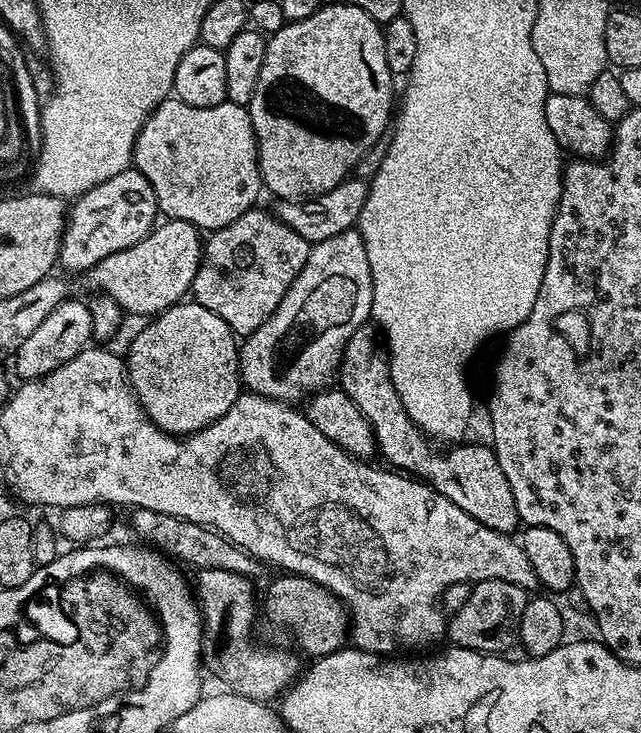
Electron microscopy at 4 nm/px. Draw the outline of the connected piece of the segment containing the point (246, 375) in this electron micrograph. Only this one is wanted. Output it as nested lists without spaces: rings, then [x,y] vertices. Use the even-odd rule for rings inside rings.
[[[349,230],[342,234],[334,234],[334,238],[326,238],[320,244],[311,245],[308,250],[308,257],[306,258],[306,266],[302,266],[298,278],[294,278],[290,290],[286,292],[282,298],[282,302],[274,310],[274,314],[270,318],[266,318],[266,322],[262,322],[262,326],[260,326],[258,330],[251,332],[243,343],[240,344],[241,385],[243,385],[249,393],[258,396],[268,396],[272,400],[283,400],[285,402],[300,402],[312,396],[313,393],[328,388],[329,385],[337,379],[340,370],[340,359],[344,357],[344,351],[350,342],[350,338],[363,324],[369,323],[371,315],[372,279],[370,278],[370,262],[366,258],[366,246],[362,242],[359,231]]]

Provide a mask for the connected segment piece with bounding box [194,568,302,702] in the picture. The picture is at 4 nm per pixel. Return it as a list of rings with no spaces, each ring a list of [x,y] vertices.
[[[199,569],[195,573],[194,595],[200,605],[200,614],[204,626],[203,643],[206,645],[206,656],[212,659],[212,668],[220,675],[225,689],[235,692],[237,696],[245,696],[251,700],[272,702],[288,691],[296,683],[302,672],[301,657],[295,651],[287,652],[284,648],[263,648],[256,644],[252,637],[252,623],[258,620],[258,592],[252,589],[253,581],[242,574],[234,574],[230,570]]]

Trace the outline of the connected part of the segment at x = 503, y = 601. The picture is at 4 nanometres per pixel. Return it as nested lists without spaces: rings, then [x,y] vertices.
[[[478,580],[472,584],[470,598],[462,605],[462,610],[451,613],[446,624],[446,636],[455,647],[469,648],[475,652],[502,654],[511,644],[520,639],[520,619],[522,610],[530,599],[523,588],[505,580]]]

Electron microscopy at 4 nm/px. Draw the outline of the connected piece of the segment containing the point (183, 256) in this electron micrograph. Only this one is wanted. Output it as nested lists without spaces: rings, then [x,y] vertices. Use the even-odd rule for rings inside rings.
[[[165,219],[157,223],[148,236],[142,238],[142,242],[118,254],[110,254],[110,258],[102,258],[102,262],[91,269],[90,276],[96,279],[100,287],[97,289],[103,295],[114,298],[114,302],[118,302],[129,317],[155,318],[167,308],[181,303],[191,293],[203,255],[201,229],[190,222]]]

